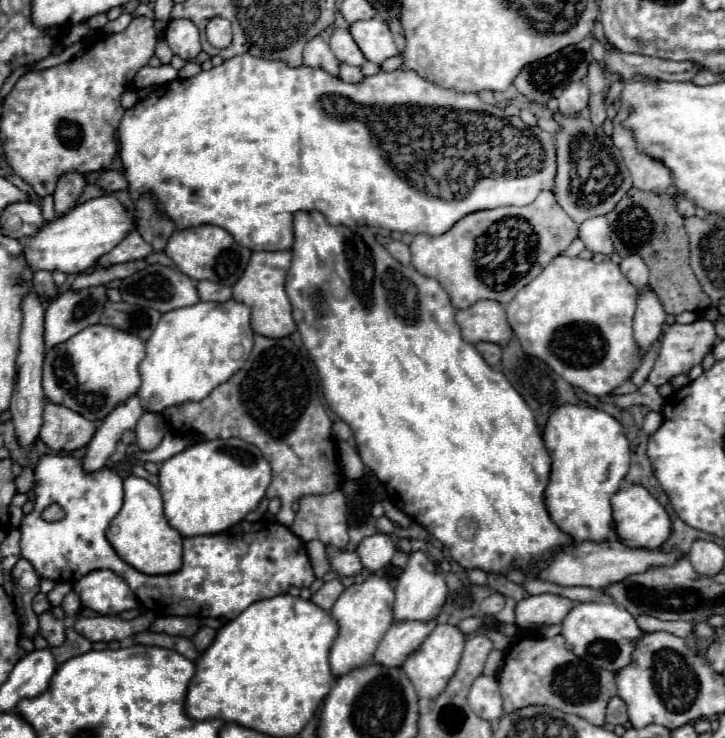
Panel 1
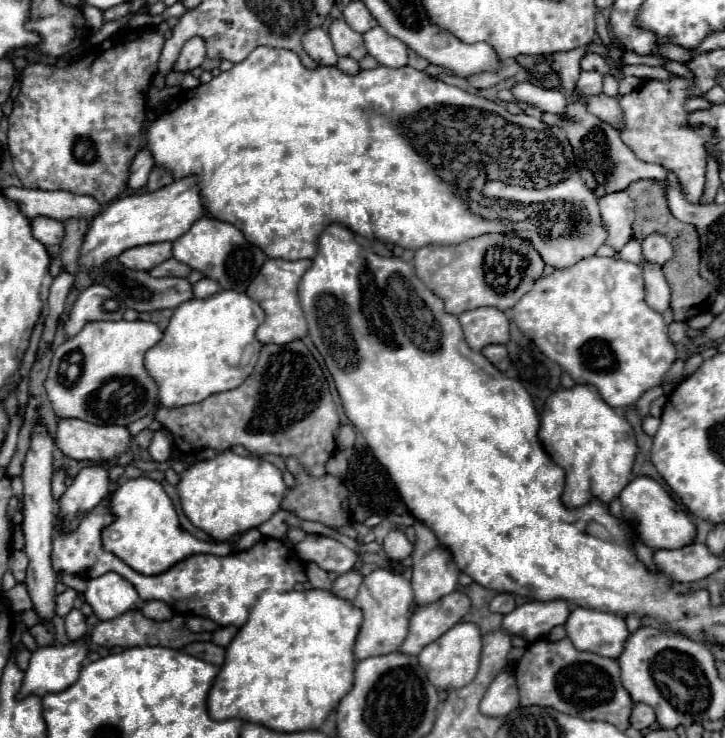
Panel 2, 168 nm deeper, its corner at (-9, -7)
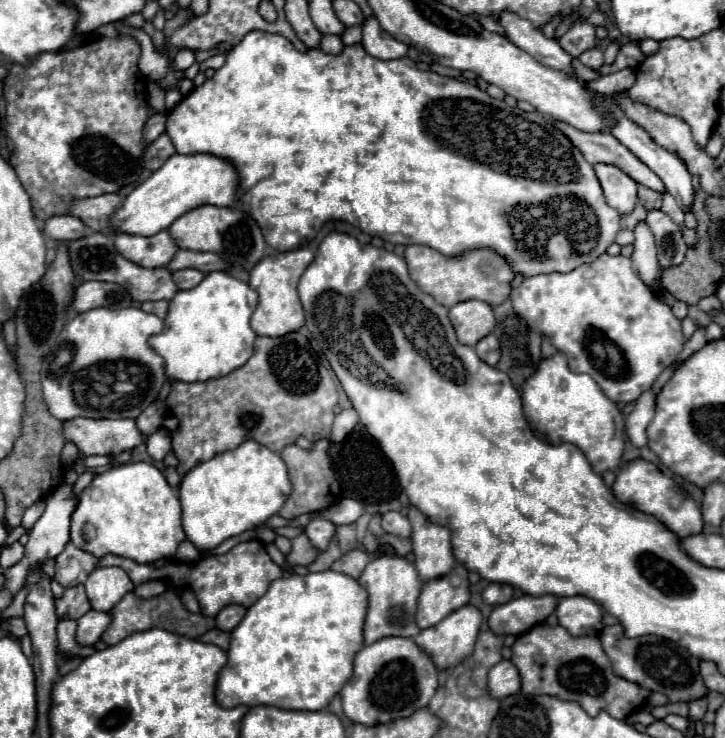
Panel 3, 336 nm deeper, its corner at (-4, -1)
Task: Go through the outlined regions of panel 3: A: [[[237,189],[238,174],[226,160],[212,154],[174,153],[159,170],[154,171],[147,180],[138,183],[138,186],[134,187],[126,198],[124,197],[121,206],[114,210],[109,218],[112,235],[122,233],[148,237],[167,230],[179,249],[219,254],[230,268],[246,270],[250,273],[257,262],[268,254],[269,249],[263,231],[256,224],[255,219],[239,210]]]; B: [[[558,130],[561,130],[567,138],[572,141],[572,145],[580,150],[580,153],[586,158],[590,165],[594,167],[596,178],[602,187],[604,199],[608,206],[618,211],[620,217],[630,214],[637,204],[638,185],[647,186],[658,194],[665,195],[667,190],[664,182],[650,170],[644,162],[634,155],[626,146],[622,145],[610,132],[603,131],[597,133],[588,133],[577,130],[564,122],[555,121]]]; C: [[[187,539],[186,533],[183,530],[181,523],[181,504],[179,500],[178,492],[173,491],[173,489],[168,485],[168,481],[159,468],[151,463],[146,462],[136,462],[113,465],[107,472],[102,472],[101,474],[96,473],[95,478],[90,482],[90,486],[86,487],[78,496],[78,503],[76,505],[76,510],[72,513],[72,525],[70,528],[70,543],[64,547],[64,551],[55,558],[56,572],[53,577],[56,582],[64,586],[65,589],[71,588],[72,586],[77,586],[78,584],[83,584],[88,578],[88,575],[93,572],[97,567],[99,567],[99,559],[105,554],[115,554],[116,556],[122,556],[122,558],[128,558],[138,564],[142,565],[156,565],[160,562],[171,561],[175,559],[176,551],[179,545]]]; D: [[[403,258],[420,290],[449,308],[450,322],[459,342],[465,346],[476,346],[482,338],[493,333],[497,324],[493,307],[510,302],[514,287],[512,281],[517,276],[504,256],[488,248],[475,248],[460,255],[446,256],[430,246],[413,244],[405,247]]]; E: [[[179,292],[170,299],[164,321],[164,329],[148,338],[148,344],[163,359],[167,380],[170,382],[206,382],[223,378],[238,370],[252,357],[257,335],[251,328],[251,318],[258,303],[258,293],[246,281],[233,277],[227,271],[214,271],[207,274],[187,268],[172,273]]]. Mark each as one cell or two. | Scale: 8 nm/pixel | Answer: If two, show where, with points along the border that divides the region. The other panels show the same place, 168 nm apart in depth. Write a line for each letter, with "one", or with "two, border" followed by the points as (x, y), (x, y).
A: two, border (237, 208), (209, 203), (198, 205), (181, 214), (169, 226), (169, 230)
B: two, border (593, 165), (597, 162), (615, 165), (638, 184)
C: two, border (70, 543), (85, 550), (99, 558)
D: two, border (492, 307), (485, 301), (472, 298), (459, 301), (449, 309)
E: two, border (206, 274), (190, 289), (179, 290)

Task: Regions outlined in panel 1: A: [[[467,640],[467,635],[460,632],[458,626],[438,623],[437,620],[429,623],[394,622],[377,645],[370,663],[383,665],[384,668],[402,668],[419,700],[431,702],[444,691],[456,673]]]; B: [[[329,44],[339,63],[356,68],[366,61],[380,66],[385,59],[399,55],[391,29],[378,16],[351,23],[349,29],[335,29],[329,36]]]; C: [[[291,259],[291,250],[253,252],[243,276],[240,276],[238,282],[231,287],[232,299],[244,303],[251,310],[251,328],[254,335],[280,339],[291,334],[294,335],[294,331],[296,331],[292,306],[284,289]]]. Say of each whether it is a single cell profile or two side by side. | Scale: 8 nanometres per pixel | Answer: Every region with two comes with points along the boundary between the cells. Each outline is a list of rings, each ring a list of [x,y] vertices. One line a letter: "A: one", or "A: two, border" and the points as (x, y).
A: two, border (438, 623), (406, 658), (401, 667)
B: two, border (349, 29), (351, 38), (367, 60)
C: one

